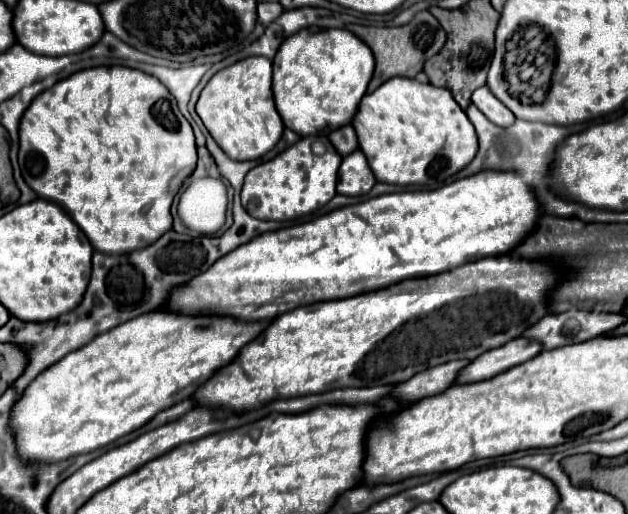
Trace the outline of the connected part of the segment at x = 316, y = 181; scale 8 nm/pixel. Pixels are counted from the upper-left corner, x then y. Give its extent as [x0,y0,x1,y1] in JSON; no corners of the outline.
[241,136,341,220]

